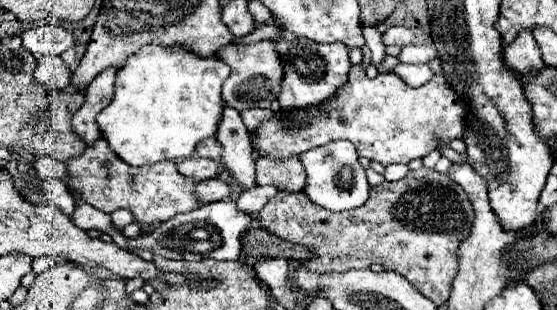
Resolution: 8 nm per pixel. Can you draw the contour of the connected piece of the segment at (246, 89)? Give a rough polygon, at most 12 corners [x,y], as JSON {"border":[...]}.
{"border":[[274,43],[226,45],[222,87],[236,111],[270,107],[284,77]]}

